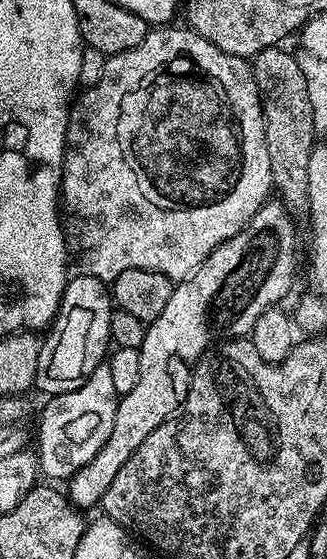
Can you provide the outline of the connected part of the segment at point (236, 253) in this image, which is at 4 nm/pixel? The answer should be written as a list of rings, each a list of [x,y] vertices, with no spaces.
[[[269,199],[264,206],[246,223],[238,235],[213,251],[206,258],[204,265],[193,277],[179,282],[173,288],[170,300],[158,319],[154,319],[145,331],[145,339],[139,349],[142,368],[138,371],[138,384],[134,391],[119,398],[117,414],[114,415],[113,430],[101,450],[88,463],[77,470],[67,482],[66,496],[77,509],[88,511],[91,505],[99,506],[104,500],[114,475],[142,447],[146,435],[150,435],[159,425],[165,424],[172,412],[177,412],[183,398],[188,396],[188,387],[192,384],[192,371],[196,362],[208,352],[212,341],[212,329],[224,333],[225,338],[240,339],[251,334],[254,323],[262,311],[281,304],[280,300],[292,289],[292,280],[296,277],[296,225],[292,222],[293,214],[280,199]]]

